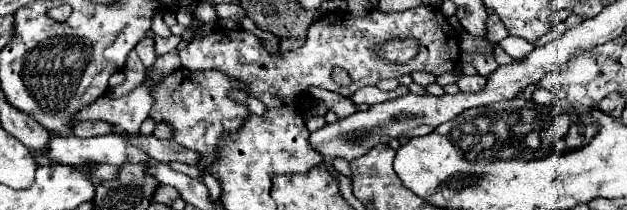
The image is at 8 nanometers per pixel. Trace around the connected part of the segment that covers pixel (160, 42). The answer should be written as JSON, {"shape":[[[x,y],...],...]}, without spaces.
{"shape":[[[155,37],[155,53],[157,53],[157,55],[169,53],[169,51],[173,51],[179,43],[181,43],[181,37],[179,37],[179,39],[161,39],[161,37]]]}

